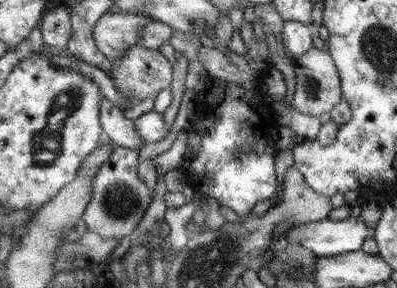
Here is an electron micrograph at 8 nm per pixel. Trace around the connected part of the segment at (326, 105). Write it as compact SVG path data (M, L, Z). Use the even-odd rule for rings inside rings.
M311 47L305 54L294 60L297 84L293 96L292 107L295 111L320 118L323 112L329 112L335 104L342 102L341 82L337 66L329 51Z

